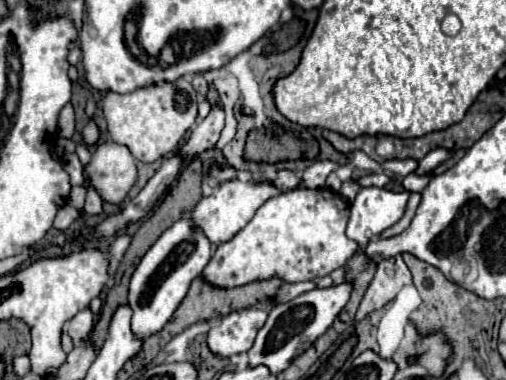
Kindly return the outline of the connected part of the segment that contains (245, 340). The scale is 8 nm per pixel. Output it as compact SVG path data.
M244 308L228 314L224 322L208 332L208 346L214 354L232 356L248 352L254 344L256 332L266 322L266 310Z

